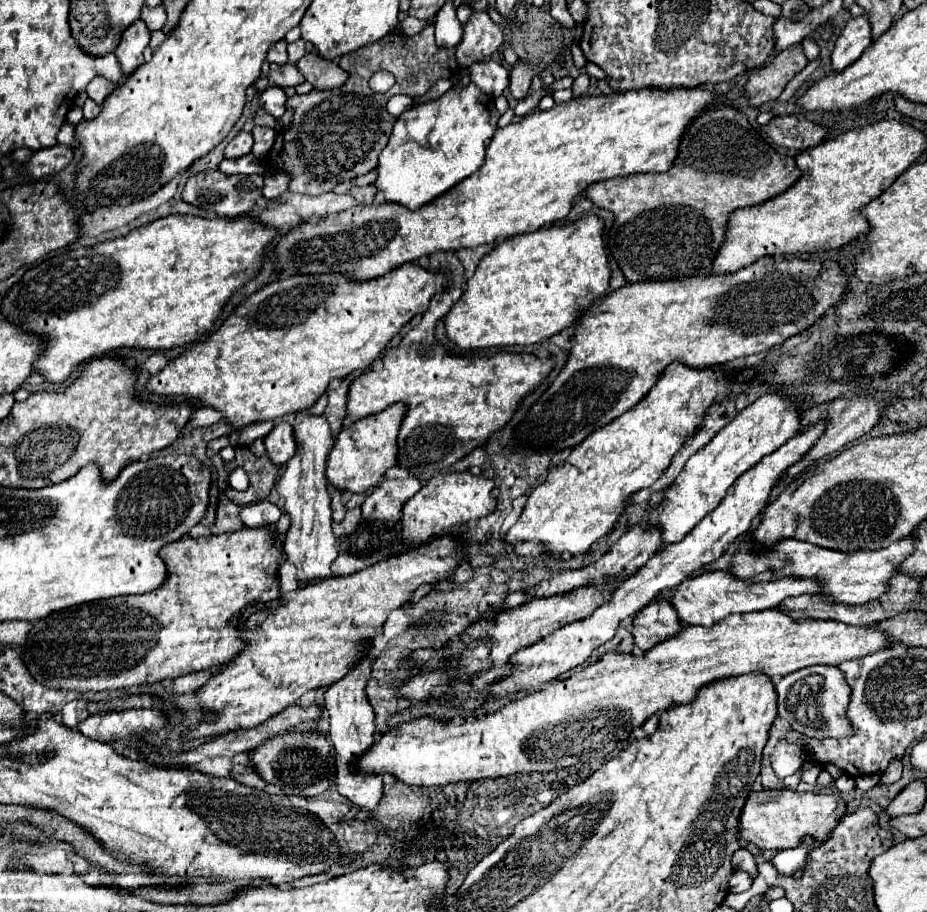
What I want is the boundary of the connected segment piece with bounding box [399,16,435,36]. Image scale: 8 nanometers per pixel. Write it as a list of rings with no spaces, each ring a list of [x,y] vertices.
[[[407,16],[402,22],[400,22],[399,28],[404,35],[412,36],[420,33],[426,24],[434,22],[435,17],[429,18],[428,20],[418,20],[417,18]]]

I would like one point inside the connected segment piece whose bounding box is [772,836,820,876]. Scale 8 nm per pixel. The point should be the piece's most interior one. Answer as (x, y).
(786, 862)

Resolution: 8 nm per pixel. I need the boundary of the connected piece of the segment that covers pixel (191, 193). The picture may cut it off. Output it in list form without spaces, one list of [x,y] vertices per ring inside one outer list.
[[[204,170],[198,172],[194,176],[188,178],[184,190],[182,190],[182,200],[202,208],[206,212],[214,212],[216,216],[228,216],[228,218],[236,218],[236,216],[246,216],[248,212],[252,212],[256,200],[262,196],[262,182],[264,178],[258,174],[222,174],[220,170]]]

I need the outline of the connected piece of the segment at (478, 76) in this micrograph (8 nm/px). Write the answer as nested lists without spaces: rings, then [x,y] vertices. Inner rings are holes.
[[[484,60],[469,68],[471,82],[474,82],[488,96],[502,96],[508,88],[508,70],[494,60]]]

